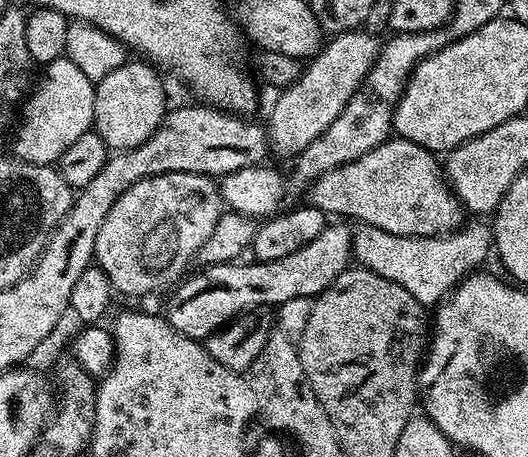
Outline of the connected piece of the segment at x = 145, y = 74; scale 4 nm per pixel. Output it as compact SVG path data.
M140 58L129 59L127 64L118 66L118 70L106 74L106 78L95 81L94 131L106 142L110 150L125 152L134 146L140 146L158 130L169 111L168 96L164 93L164 80L151 63Z

